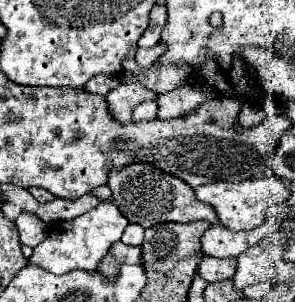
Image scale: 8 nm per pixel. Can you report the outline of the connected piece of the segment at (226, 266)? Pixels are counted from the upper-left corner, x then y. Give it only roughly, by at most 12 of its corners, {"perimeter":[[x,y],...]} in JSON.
{"perimeter":[[203,258],[197,274],[207,282],[231,278],[235,258]]}

